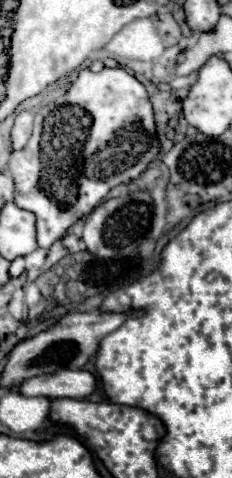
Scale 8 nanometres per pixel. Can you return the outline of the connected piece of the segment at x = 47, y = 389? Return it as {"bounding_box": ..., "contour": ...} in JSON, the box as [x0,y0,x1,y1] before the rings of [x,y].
{"bounding_box":[20,370,98,398],"contour":[[[88,370],[54,372],[48,376],[36,376],[20,386],[24,396],[46,396],[46,398],[86,398],[98,386],[98,380]]]}

